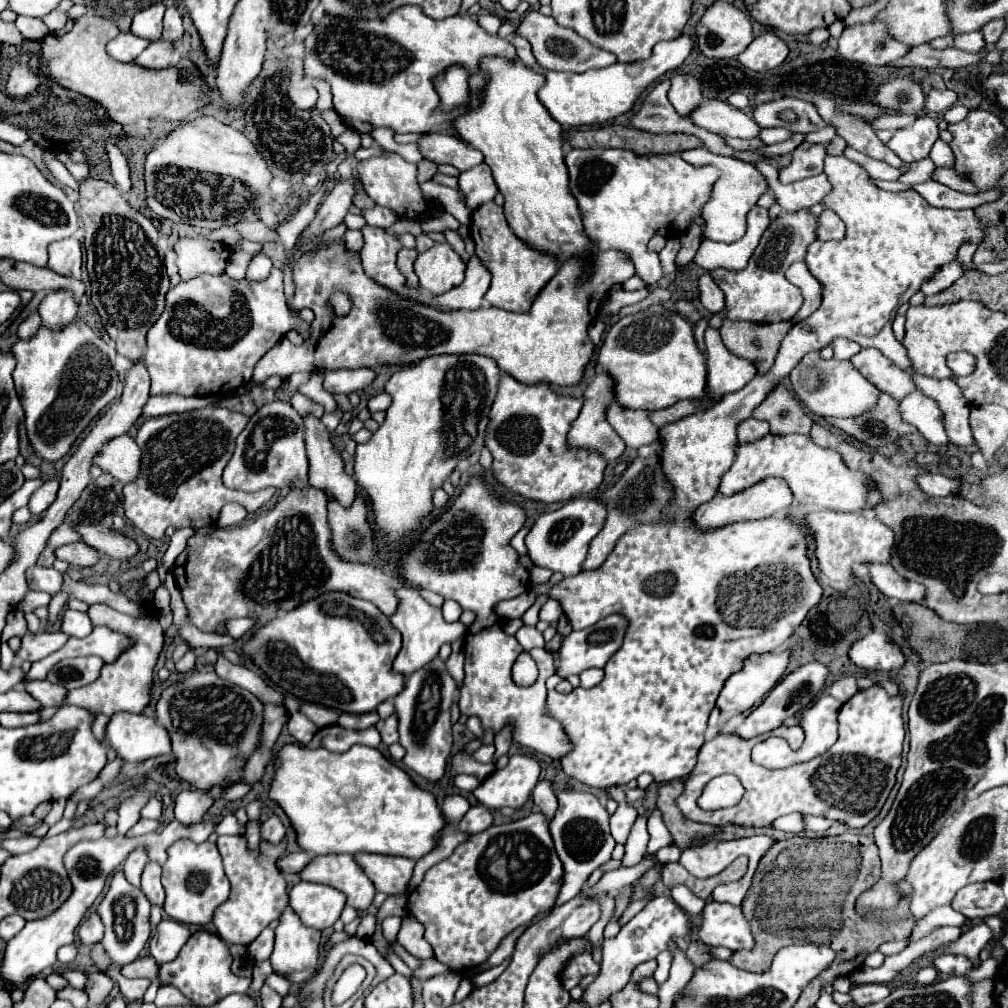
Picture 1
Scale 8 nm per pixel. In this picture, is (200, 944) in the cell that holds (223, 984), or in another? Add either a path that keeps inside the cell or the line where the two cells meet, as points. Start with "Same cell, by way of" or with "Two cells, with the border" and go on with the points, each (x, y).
Same cell, by way of (224, 983)

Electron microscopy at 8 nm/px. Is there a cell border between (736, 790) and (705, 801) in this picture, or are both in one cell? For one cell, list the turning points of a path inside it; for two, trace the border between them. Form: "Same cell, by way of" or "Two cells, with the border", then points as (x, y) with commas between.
Same cell, by way of (720, 794)

